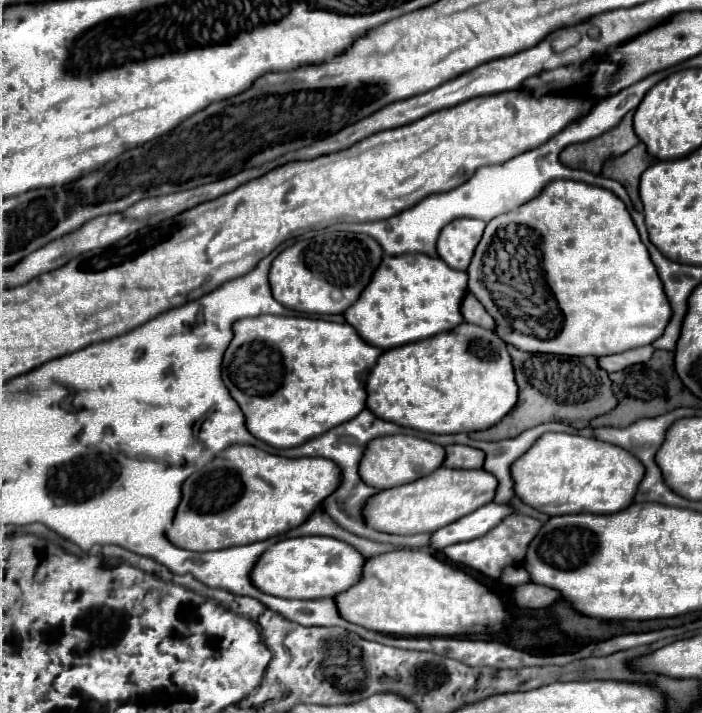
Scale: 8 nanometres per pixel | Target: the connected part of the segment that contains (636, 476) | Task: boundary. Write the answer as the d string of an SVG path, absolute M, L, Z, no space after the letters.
M550 432L512 464L512 478L516 482L516 496L548 516L578 512L606 514L620 512L626 504L634 504L634 492L642 482L642 464L614 444Z

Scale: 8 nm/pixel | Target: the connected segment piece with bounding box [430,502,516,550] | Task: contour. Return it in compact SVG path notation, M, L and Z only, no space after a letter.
M490 502L486 504L486 508L478 508L478 512L472 512L470 516L464 516L462 520L456 520L446 528L436 530L430 544L432 548L442 550L450 544L484 536L486 532L490 532L490 528L494 528L494 524L500 524L510 514L516 514L516 510L510 504Z

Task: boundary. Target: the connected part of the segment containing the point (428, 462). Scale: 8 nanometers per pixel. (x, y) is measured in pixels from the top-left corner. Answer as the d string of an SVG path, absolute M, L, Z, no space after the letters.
M386 436L376 438L368 444L364 458L360 462L360 476L366 484L370 484L376 490L386 490L402 484L410 484L412 480L418 480L422 476L428 476L436 468L442 466L442 460L446 456L446 450L440 444L416 438L416 436Z

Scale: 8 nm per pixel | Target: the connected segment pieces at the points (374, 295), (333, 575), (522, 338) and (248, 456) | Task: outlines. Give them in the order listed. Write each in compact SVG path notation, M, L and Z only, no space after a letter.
M426 254L384 256L378 272L374 272L374 280L346 310L344 318L362 340L390 350L452 330L458 322L464 322L460 308L466 292L466 272L448 268L440 258Z
M304 536L304 538L284 538L276 542L268 552L262 554L252 570L254 586L262 592L278 598L296 600L316 600L316 598L336 598L338 594L350 590L362 578L362 566L366 558L350 544L326 538L326 536Z
M556 180L550 182L546 190L530 204L512 212L516 224L532 228L540 234L540 252L542 252L542 268L546 272L546 282L562 310L562 330L556 338L532 338L528 334L514 334L512 320L496 320L496 332L502 336L506 344L516 346L526 352L540 354L558 354L558 356L608 356L618 354L628 348L648 346L658 336L662 336L662 328L670 322L670 304L666 304L666 292L662 292L662 280L658 280L658 272L650 260L648 248L642 244L634 222L624 206L624 202L614 196L610 190L600 186L590 186L584 182L572 180Z
M248 444L230 446L184 482L182 502L166 536L178 548L200 548L194 552L282 536L310 518L322 500L338 488L340 474L338 466L326 458L284 458Z

